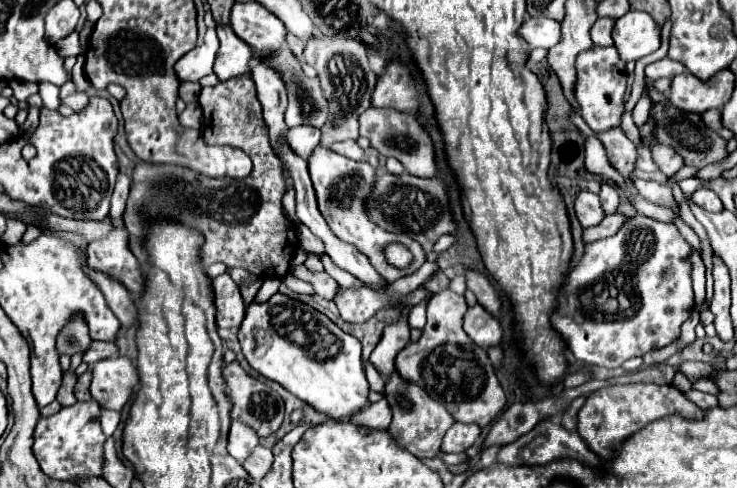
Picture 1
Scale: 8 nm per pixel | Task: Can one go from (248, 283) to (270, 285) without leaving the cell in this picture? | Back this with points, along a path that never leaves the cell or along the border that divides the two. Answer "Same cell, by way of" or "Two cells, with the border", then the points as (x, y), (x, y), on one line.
Two cells, with the border (255, 300), (255, 297), (257, 296), (257, 293), (259, 292), (261, 285), (263, 284), (263, 280)

